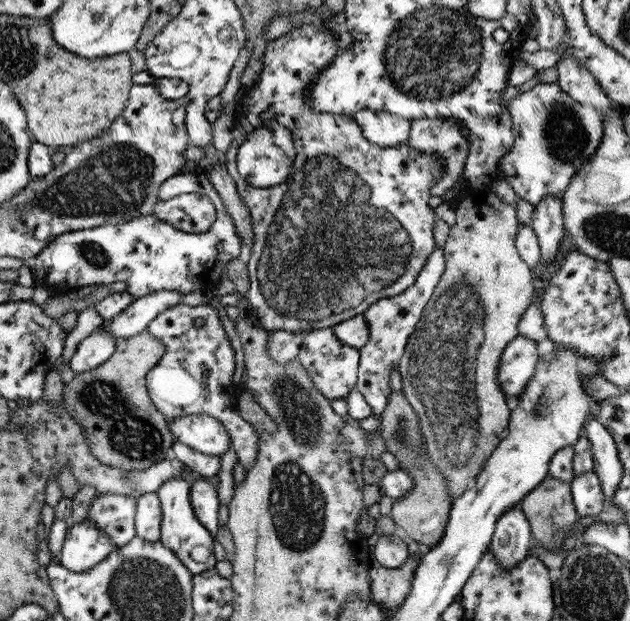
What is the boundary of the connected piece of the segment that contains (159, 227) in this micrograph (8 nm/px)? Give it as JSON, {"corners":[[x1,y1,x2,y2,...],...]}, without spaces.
{"corners":[[198,168,193,172,181,172,165,180,159,187,159,200,169,200,179,194,199,192,207,196,217,210,215,221,205,232,188,233,174,230,157,216,141,216,116,224,105,223,88,229,77,229,57,236,31,260,34,276,47,291,67,293,84,286,109,285,115,282,127,284,126,290,136,298,157,291,181,291,186,293,200,287,212,288,224,277,224,269,231,259,245,255,245,249,237,237,231,216,225,210,210,177]]}

